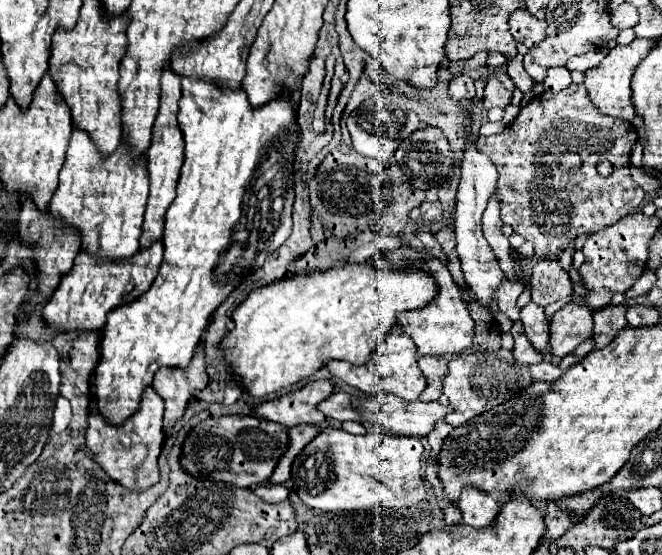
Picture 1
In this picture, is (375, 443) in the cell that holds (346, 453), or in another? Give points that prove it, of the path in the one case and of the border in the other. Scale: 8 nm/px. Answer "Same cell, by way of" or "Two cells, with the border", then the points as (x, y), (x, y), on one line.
Same cell, by way of (363, 451)

